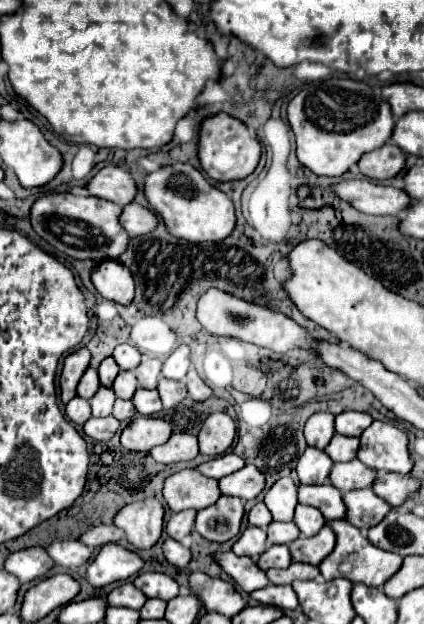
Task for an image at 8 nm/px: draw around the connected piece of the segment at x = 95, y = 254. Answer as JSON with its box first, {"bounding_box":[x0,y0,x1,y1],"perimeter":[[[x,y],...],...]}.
{"bounding_box":[30,192,130,262],"perimeter":[[[60,192],[60,194],[46,194],[32,204],[30,224],[42,240],[46,240],[50,246],[54,246],[66,256],[96,262],[102,262],[106,258],[118,260],[118,256],[124,252],[130,240],[130,236],[118,222],[120,212],[122,206],[112,204],[108,200]]]}

